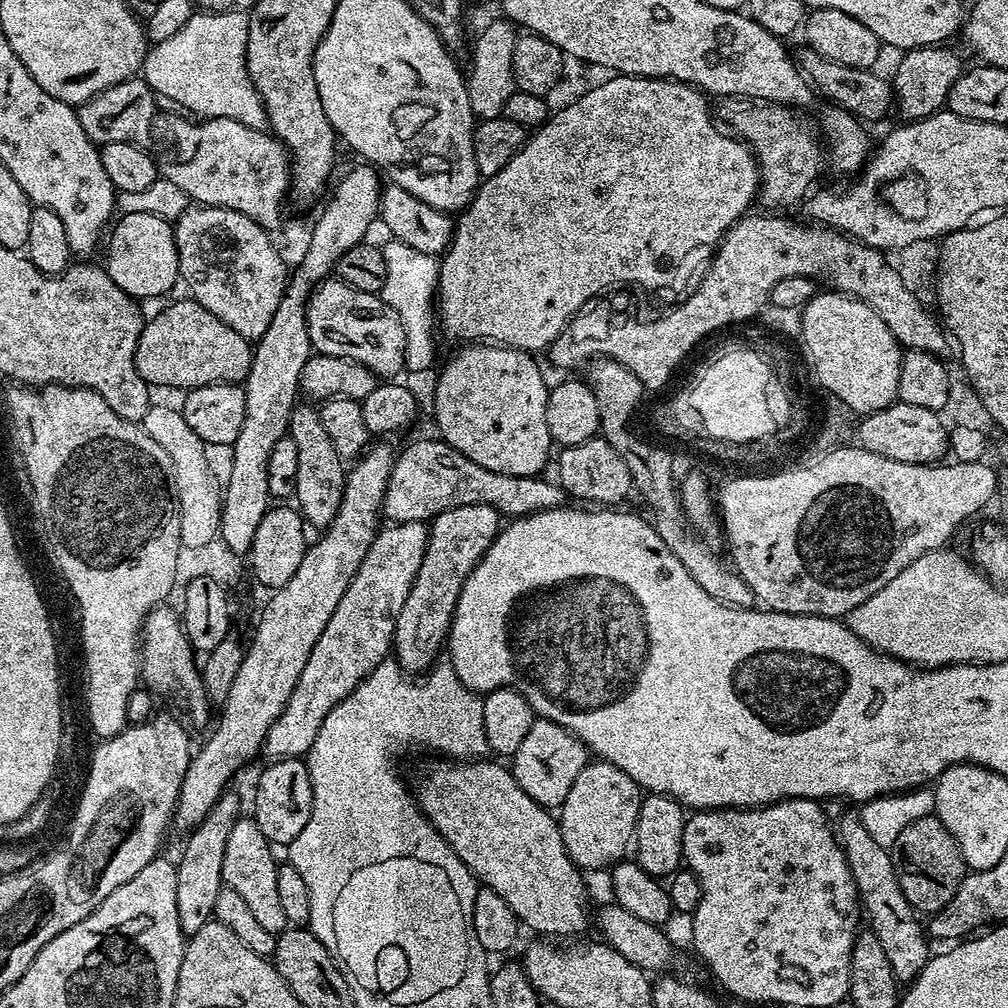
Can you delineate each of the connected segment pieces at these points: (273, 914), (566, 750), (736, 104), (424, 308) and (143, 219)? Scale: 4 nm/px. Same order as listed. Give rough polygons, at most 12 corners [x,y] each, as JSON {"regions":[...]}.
{"regions":[[[255,819],[233,820],[223,883],[265,930],[289,922],[278,898],[278,859]],[[533,719],[510,757],[518,786],[549,810],[590,753],[574,733]],[[721,96],[715,119],[751,148],[758,200],[799,205],[820,172],[783,104]],[[383,245],[382,298],[406,330],[407,371],[436,356],[437,257]],[[121,215],[106,269],[126,295],[178,284],[173,225]]]}

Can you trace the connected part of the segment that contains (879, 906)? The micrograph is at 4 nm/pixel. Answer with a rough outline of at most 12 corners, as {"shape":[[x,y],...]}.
{"shape":[[854,812],[835,833],[897,981],[930,942],[891,851]]}

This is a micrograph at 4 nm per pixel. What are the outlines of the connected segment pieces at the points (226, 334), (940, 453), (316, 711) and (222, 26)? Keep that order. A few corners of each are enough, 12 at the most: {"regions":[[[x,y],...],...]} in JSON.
{"regions":[[[185,299],[143,325],[149,386],[243,381],[253,345]],[[897,402],[867,413],[859,447],[894,462],[949,455],[940,412]],[[429,525],[377,531],[310,652],[267,759],[307,755],[389,655]],[[197,11],[142,79],[197,117],[263,129],[243,11]]]}

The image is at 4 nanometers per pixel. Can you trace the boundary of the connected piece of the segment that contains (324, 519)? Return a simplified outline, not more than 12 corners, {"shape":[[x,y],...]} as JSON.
{"shape":[[293,408],[295,503],[317,530],[342,502],[346,475],[320,413]]}

